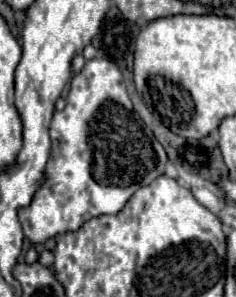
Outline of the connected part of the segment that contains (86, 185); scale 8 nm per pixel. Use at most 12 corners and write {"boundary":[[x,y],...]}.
{"boundary":[[86,61],[18,213],[44,243],[164,173],[120,69]]}

